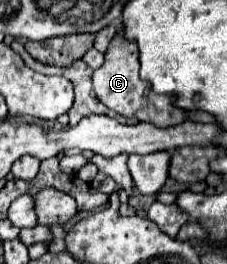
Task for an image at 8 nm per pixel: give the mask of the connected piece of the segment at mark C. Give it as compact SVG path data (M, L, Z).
M115 36L109 44L109 50L105 54L105 64L103 68L93 72L93 86L95 92L99 94L99 100L113 112L125 116L125 118L135 118L139 122L151 122L157 128L167 128L175 126L185 120L185 112L173 106L171 96L159 96L151 90L151 84L139 78L139 54L137 46L133 42L127 42L123 36Z

